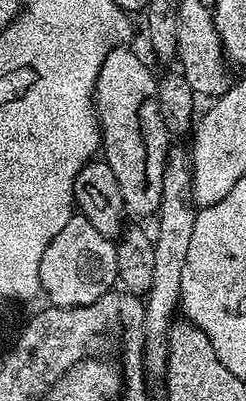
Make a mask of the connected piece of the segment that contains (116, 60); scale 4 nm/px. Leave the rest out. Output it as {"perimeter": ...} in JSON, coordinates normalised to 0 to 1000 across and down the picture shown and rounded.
{"perimeter":[[[463,120],[431,140],[419,170],[394,192],[378,222],[378,262],[394,277],[394,312],[411,317],[411,374],[419,401],[467,429],[467,449],[484,449],[484,471],[500,479],[500,509],[528,536],[557,544],[618,546],[654,521],[663,489],[663,429],[671,397],[695,372],[695,337],[663,309],[663,289],[646,279],[646,239],[638,237],[642,187],[524,120]]]}

